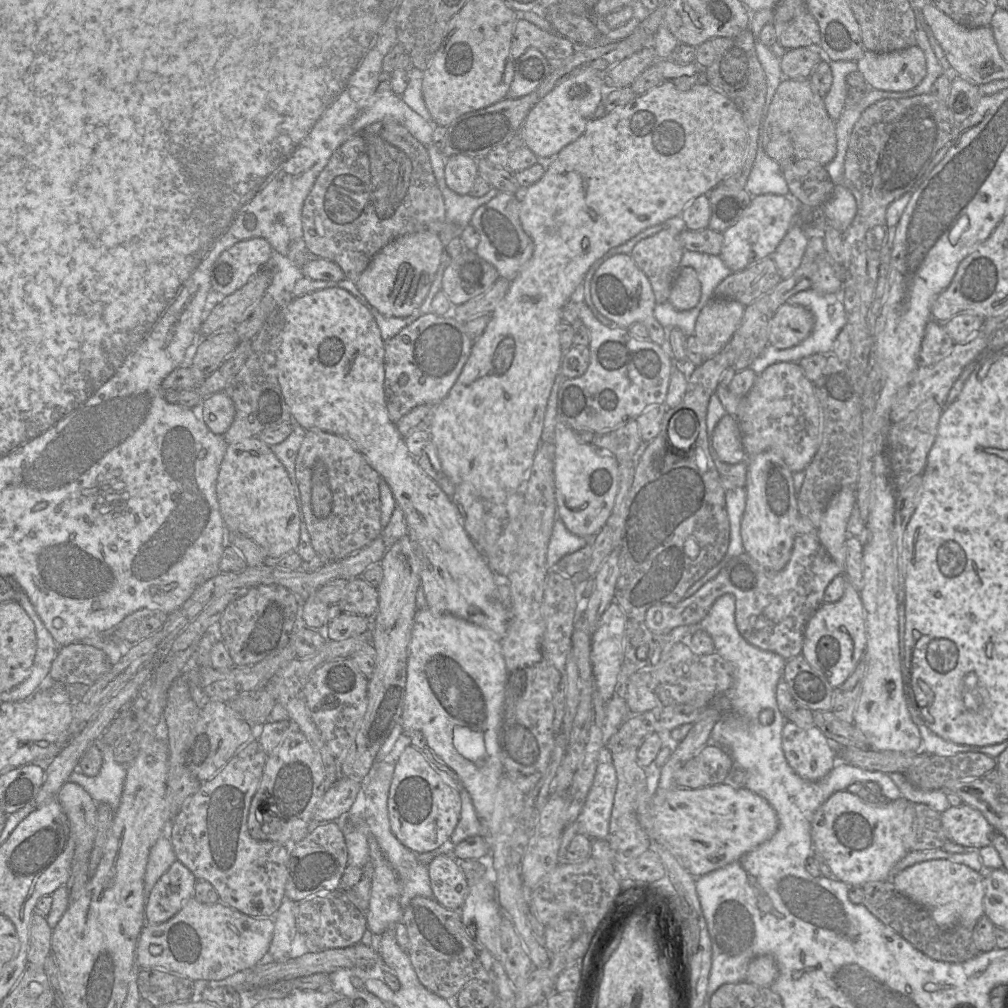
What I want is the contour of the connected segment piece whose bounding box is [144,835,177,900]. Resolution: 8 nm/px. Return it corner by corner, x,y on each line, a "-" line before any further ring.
164,835
152,846
144,875
144,892
146,900
160,877
177,860
172,843

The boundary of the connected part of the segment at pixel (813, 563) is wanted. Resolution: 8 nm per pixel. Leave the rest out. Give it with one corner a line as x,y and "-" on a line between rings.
817,531
798,534
793,543
790,559
783,569
777,572
765,570
751,556
743,552
730,559
714,578
690,597
683,598
676,604
663,603
650,607
645,615
645,624
652,633
658,635
669,634
678,626
695,625
707,615
720,596
730,593
735,597
736,626
746,641
760,649
775,652
788,660
801,654
807,622
823,603
823,595
828,584
834,577
843,573
844,569
833,561
820,543

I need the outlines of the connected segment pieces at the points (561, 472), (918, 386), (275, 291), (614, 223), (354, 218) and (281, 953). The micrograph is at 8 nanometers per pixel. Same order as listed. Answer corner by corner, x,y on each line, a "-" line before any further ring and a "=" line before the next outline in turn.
557,411
557,423
555,428
555,464
554,464
554,475
555,475
555,498
557,505
557,515
558,518
562,520
565,527
569,532
577,536
582,536
585,538
593,538
606,524
607,519
612,511
615,498
619,489
619,463
616,457
609,450
600,450
595,446
588,443
580,443
574,436
573,430
569,425
565,424
558,415
=
978,331
965,342
955,343
950,353
939,362
931,366
919,366
911,380
900,388
894,396
889,414
890,421
897,423
905,419
927,399
934,399
939,405
945,406
948,393
953,384
961,375
964,368
986,351
990,337
991,336
986,336
983,332
=
273,252
273,260
276,263
276,268
272,270
271,283
264,295
273,297
275,305
280,293
293,294
296,282
304,275
301,272
301,267
295,265
288,255
274,254
=
660,83
647,92
636,96
627,104
618,106
604,115
594,117
577,140
567,145
555,157
545,161
546,171
544,175
528,188
523,188
520,195
521,225
534,243
533,255
510,283
510,289
491,314
491,320
483,335
473,342
470,356
455,384
434,409
434,416
429,429
430,439
436,446
443,473
455,486
470,484
486,506
502,504
509,495
521,490
522,481
525,480
525,472
531,470
541,441
548,399
555,378
561,369
563,350
558,331
558,327
562,323
561,313
563,307
570,301
575,289
583,282
588,269
611,248
627,242
647,228
663,224
667,220
681,215
692,200
701,195
708,195
724,179
737,173
741,169
746,155
746,125
741,111
731,99
710,84
695,84
689,90
682,91
671,83
=
382,119
374,122
360,130
338,147
316,178
302,208
302,233
306,249
318,256
318,259
331,260
339,265
345,275
345,278
354,282
367,268
373,257
392,240
407,234
421,231
438,233
446,221
444,199
432,169
427,147
420,143
401,123
395,119
=
285,898
278,911
274,914
274,935
269,951
260,960
262,965
272,962
286,962
291,959
291,945
298,933
296,923
297,904
298,902

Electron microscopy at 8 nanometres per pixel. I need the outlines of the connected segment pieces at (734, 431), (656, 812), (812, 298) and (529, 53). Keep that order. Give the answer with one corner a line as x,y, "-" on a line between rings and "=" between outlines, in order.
726,414
713,432
713,445
720,459
728,464
747,460
739,424
735,416
=
729,782
697,789
676,787
655,791
650,802
639,804
638,820
649,839
668,849
693,877
702,877
736,861
768,840
778,828
777,814
766,799
=
809,288
791,296
787,303
801,305
813,314
815,320
813,330
804,341
794,347
777,349
768,345
749,366
757,375
776,363
798,363
801,359
813,354
830,354
839,332
846,325
846,312
840,294
821,293
813,288
=
528,48
514,61
514,77
506,98
516,99
536,91
552,72
546,57
538,49

